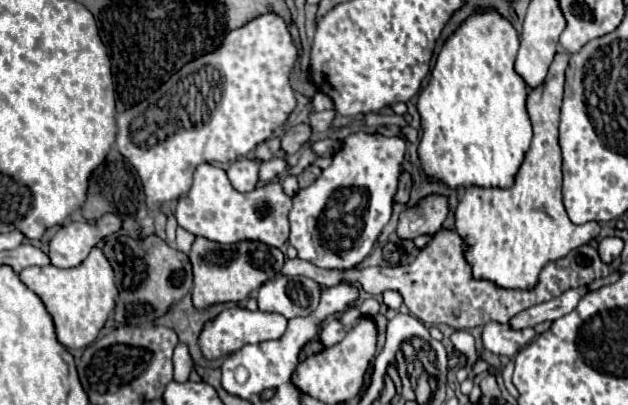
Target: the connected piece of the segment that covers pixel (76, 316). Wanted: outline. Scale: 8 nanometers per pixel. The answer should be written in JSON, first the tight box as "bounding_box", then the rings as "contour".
{"bounding_box":[19,247,117,349],"contour":[[[93,247],[87,259],[71,269],[59,269],[55,265],[29,267],[19,273],[21,281],[43,301],[47,313],[53,319],[55,335],[61,345],[67,349],[85,349],[91,345],[105,325],[109,313],[115,307],[117,287],[113,267],[99,247]]]}

